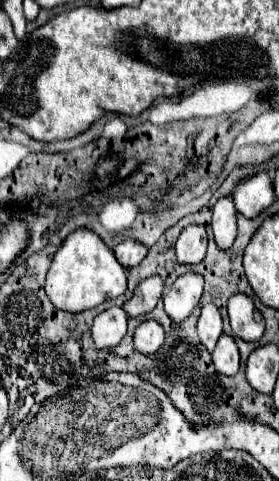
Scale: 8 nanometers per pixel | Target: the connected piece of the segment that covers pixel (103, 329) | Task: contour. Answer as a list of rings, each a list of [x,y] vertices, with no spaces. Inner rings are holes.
[[[113,306],[101,312],[93,320],[93,328],[91,328],[95,346],[105,348],[105,350],[117,346],[123,340],[125,332],[127,332],[127,314],[119,306]]]

